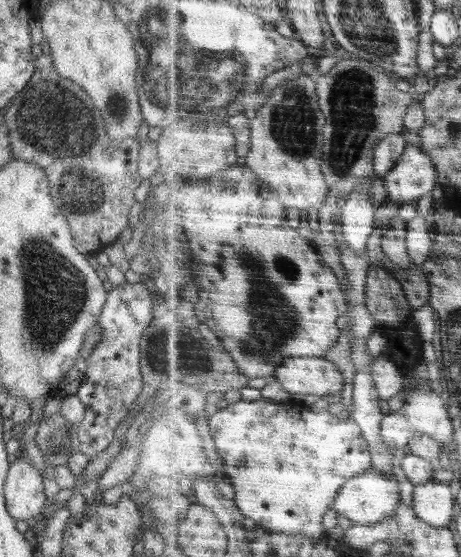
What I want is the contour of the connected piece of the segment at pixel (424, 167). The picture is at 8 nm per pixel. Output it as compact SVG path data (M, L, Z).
M409 144L398 165L383 177L387 200L409 204L432 193L440 182L432 154L423 146Z

